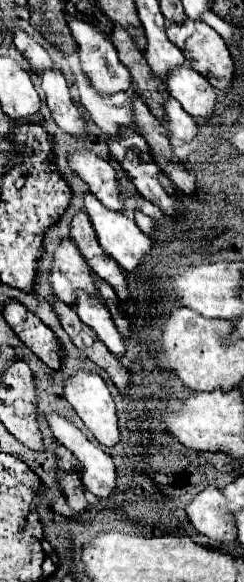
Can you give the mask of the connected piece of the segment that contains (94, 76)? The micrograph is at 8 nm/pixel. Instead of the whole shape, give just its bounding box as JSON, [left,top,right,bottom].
[68,19,130,95]

